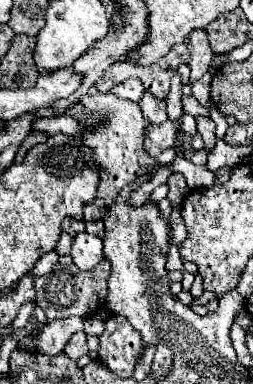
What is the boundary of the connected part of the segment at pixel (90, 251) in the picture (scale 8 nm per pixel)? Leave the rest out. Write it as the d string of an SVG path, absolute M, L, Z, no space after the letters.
M88 233L76 235L72 239L72 259L82 271L96 267L104 259L102 239L98 239L96 235L88 235Z

